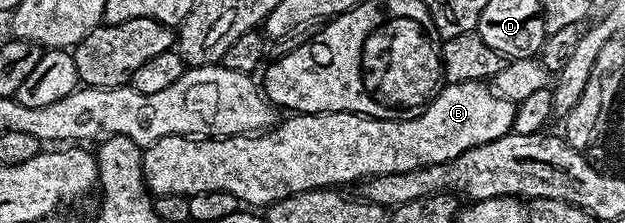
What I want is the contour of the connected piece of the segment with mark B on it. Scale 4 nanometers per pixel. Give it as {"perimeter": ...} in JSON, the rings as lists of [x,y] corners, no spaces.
{"perimeter":[[[485,81],[481,82],[451,82],[443,85],[438,91],[438,95],[424,109],[413,118],[407,116],[401,120],[387,120],[384,118],[368,118],[364,114],[300,114],[295,113],[286,123],[275,125],[265,132],[255,133],[253,136],[248,134],[237,134],[235,138],[204,138],[197,139],[193,136],[179,136],[176,138],[161,138],[156,140],[153,146],[145,147],[142,155],[142,169],[146,175],[146,185],[152,188],[155,195],[160,194],[185,194],[187,196],[196,192],[232,192],[240,196],[243,203],[262,202],[269,204],[280,200],[287,194],[299,194],[307,188],[342,188],[345,187],[346,178],[358,178],[365,180],[374,178],[379,172],[393,172],[396,170],[416,170],[420,164],[431,162],[447,162],[451,156],[463,154],[467,146],[479,146],[488,144],[491,138],[499,138],[514,129],[514,107],[515,103],[501,95],[495,93]]]}

